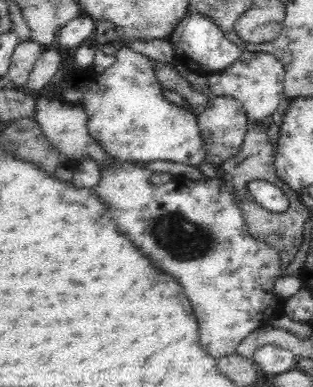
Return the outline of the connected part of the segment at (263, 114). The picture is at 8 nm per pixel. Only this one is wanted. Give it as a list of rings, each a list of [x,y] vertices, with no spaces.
[[[244,50],[239,59],[235,60],[231,67],[225,69],[225,71],[207,76],[209,94],[232,96],[233,99],[241,102],[250,121],[268,121],[281,100],[286,97],[284,95],[285,72],[281,61],[267,52],[248,52]]]

